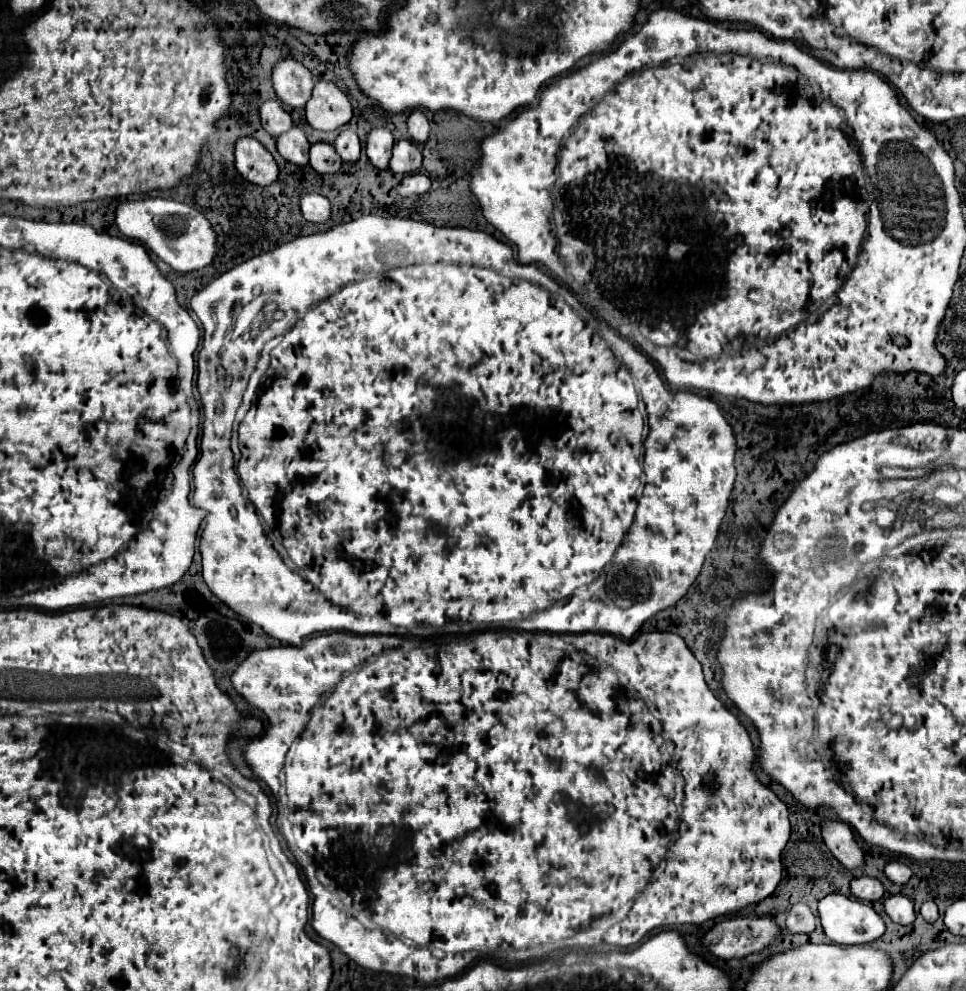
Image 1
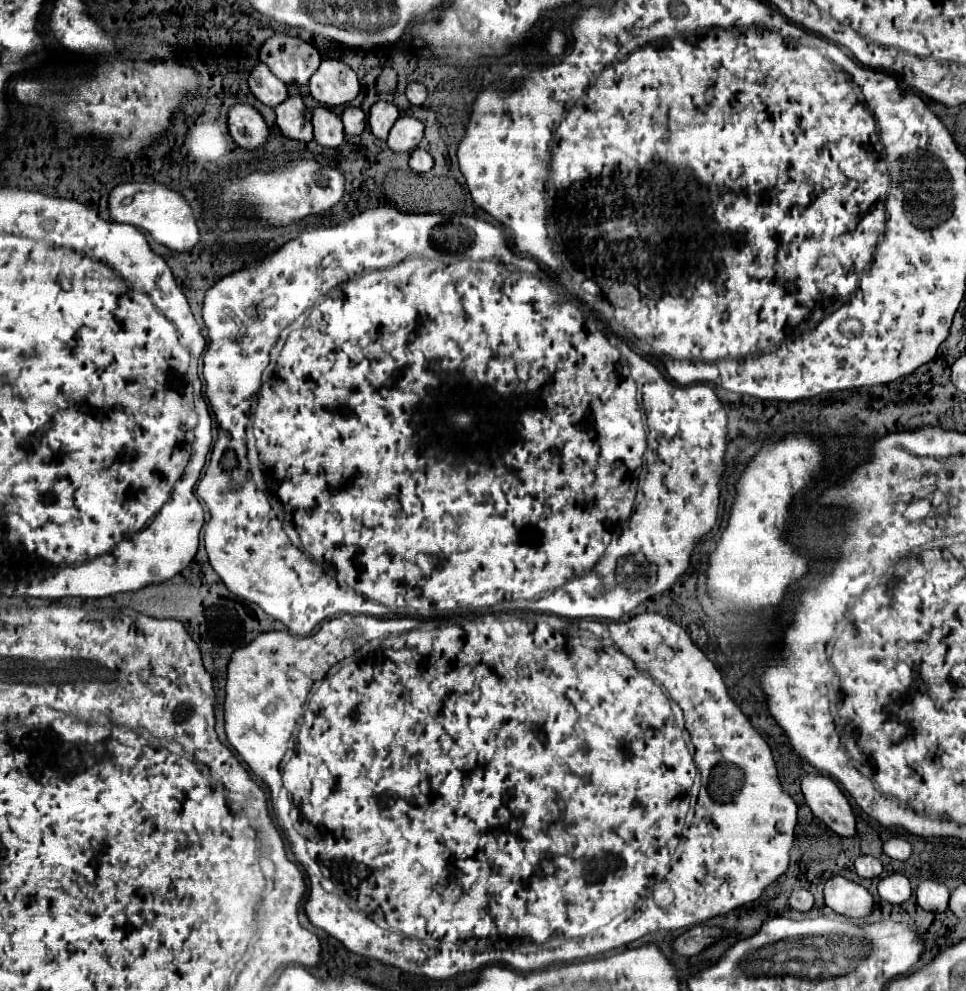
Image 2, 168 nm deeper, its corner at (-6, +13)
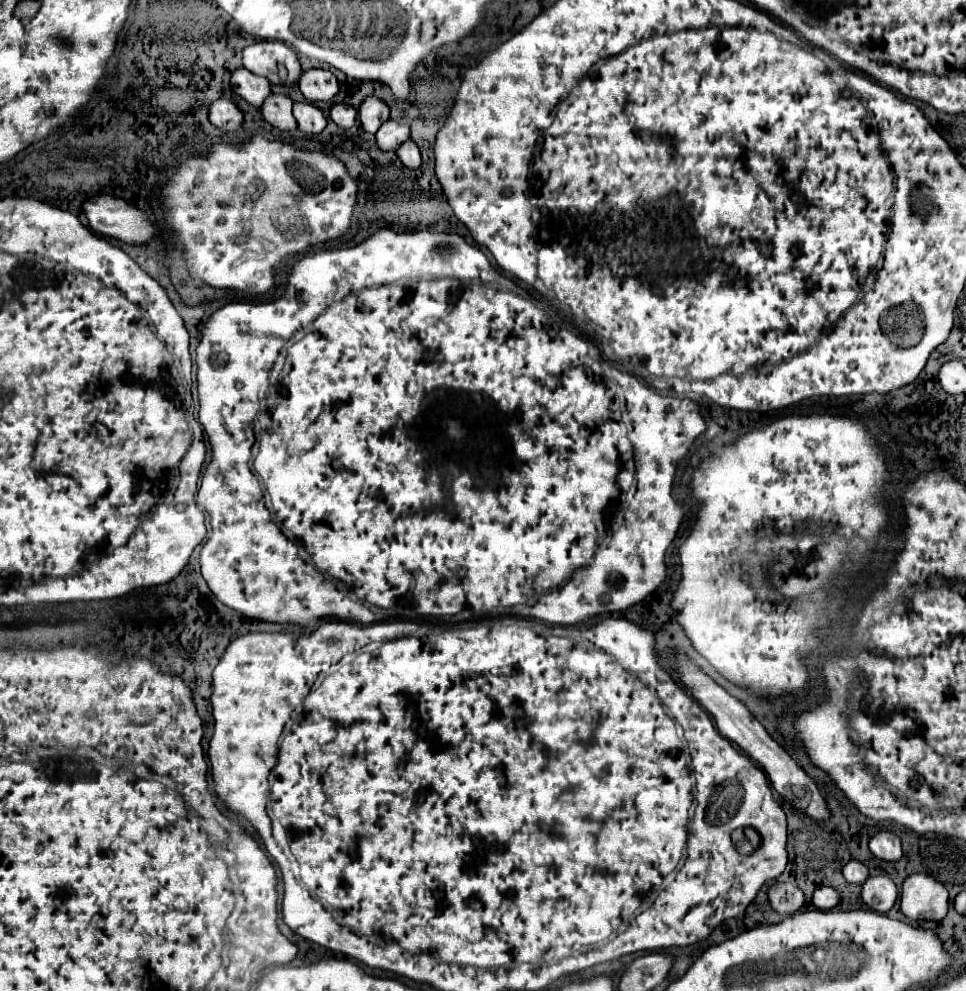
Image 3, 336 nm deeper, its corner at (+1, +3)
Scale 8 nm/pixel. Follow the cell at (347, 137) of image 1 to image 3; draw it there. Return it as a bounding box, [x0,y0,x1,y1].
[331,104,357,130]

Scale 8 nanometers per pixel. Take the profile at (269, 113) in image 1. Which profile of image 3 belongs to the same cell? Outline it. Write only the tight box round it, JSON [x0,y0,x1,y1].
[231,68,271,108]

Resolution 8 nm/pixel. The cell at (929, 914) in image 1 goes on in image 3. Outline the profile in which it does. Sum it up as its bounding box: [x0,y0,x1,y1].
[901,874,949,920]

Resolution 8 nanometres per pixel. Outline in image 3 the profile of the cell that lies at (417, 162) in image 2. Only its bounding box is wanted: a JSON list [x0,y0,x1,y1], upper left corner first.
[397,140,421,170]

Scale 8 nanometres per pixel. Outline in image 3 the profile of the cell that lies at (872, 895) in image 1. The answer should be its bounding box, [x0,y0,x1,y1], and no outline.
[843,860,869,884]

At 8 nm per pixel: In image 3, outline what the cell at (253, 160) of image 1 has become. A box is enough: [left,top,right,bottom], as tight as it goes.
[209,100,243,132]

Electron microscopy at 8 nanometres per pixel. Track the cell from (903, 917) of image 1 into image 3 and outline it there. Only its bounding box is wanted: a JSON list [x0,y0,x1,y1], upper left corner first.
[861,876,897,914]

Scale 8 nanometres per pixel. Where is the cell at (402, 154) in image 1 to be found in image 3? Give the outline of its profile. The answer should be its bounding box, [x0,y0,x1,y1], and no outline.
[377,120,411,152]

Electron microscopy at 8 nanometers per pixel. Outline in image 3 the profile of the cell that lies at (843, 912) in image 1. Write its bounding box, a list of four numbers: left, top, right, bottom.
[811,886,841,912]

